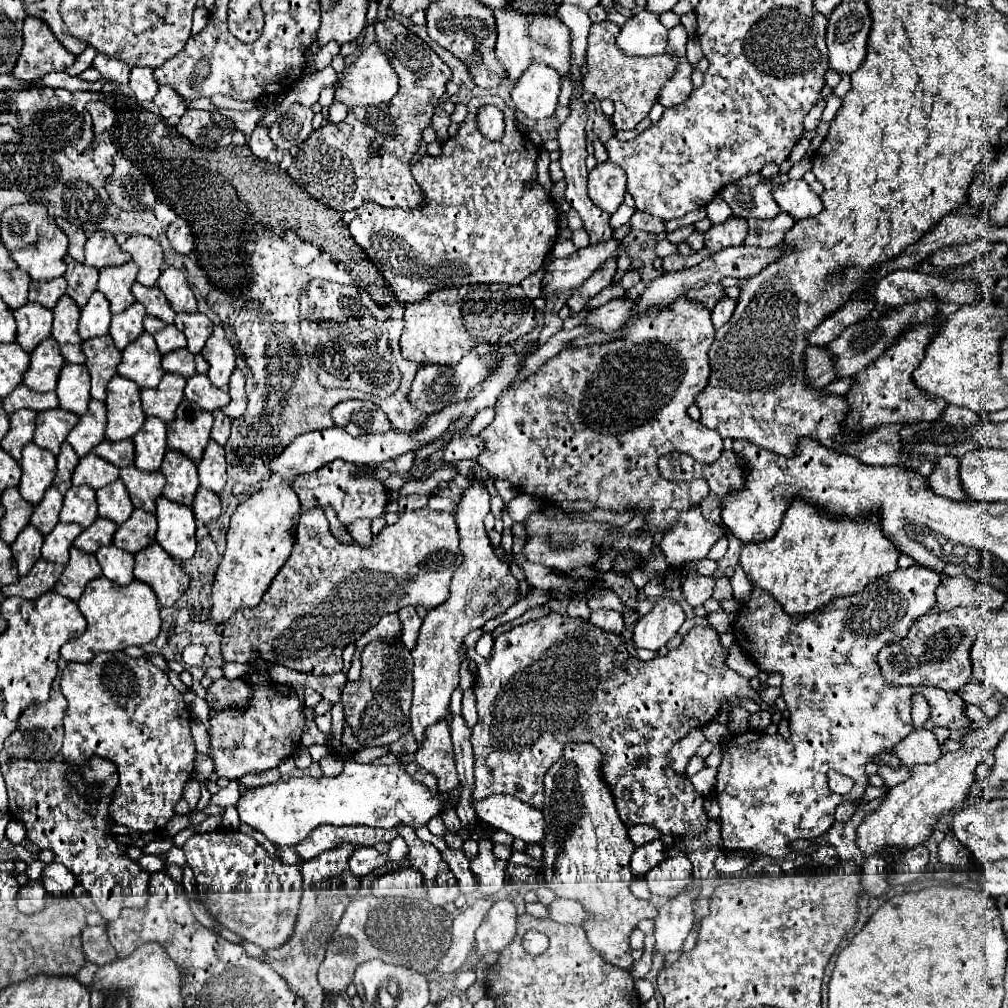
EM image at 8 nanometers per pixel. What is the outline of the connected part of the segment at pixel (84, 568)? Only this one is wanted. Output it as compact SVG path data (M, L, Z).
M73 547L71 559L69 559L61 579L57 581L55 591L59 595L65 595L65 597L77 601L81 597L85 585L97 577L101 577L101 567L99 567L95 555Z

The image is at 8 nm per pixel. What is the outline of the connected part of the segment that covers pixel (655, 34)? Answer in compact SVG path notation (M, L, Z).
M645 9L621 27L615 45L621 53L633 57L663 55L667 47L667 29L659 23L657 13Z

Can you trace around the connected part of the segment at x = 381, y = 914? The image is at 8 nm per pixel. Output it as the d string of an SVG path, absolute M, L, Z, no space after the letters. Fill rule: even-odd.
M355 899L347 905L327 945L325 959L319 967L319 985L325 989L325 993L343 993L351 983L355 967L369 959L381 959L391 965L405 965L417 973L427 975L441 963L451 945L451 923L453 917L443 907L431 905L427 899Z

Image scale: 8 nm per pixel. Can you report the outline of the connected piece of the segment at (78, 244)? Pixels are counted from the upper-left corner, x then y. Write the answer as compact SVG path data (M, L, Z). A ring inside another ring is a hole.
M55 217L55 223L57 223L59 229L69 237L69 249L67 249L67 253L69 253L75 261L83 263L83 261L85 261L83 247L85 247L85 241L87 241L85 233L83 233L79 227L71 225L69 221L65 221L65 219L61 219L61 217Z

